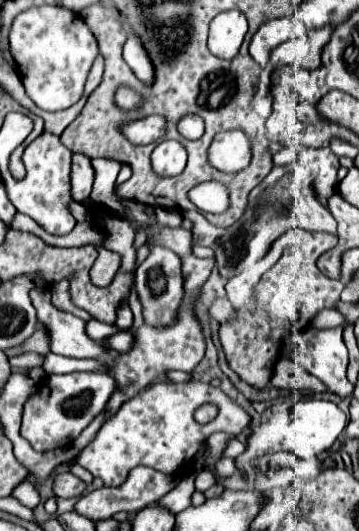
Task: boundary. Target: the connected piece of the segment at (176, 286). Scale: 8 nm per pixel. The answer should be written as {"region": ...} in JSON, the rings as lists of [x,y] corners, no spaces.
{"region":[[[147,242],[151,244],[149,256],[143,260],[143,264],[137,268],[137,294],[143,304],[143,316],[145,322],[151,326],[167,326],[173,322],[173,318],[179,312],[181,300],[183,300],[183,278],[181,278],[181,260],[175,256],[173,250]]]}

